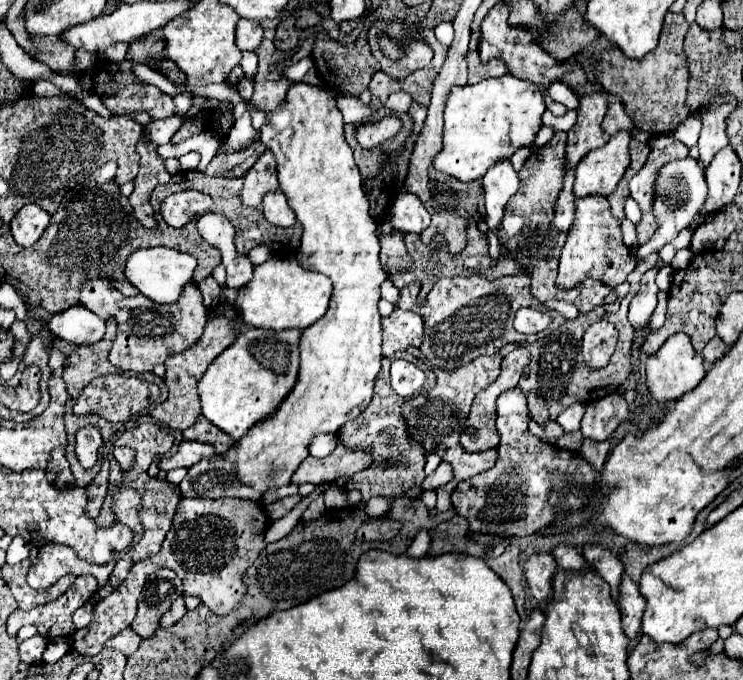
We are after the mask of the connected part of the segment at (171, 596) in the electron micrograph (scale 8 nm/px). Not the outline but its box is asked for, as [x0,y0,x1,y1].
[131,568,183,638]

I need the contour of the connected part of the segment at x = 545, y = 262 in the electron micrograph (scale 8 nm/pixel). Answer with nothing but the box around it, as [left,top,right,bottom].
[497,132,611,312]

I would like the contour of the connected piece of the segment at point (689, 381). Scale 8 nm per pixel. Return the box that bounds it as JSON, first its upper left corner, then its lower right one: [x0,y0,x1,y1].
[645,334,705,402]

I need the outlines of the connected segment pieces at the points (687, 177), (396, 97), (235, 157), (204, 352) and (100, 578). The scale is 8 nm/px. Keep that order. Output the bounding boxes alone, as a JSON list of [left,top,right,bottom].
[[636,156,707,259],[383,90,412,112],[205,142,265,178],[151,316,237,430],[27,538,117,590]]

